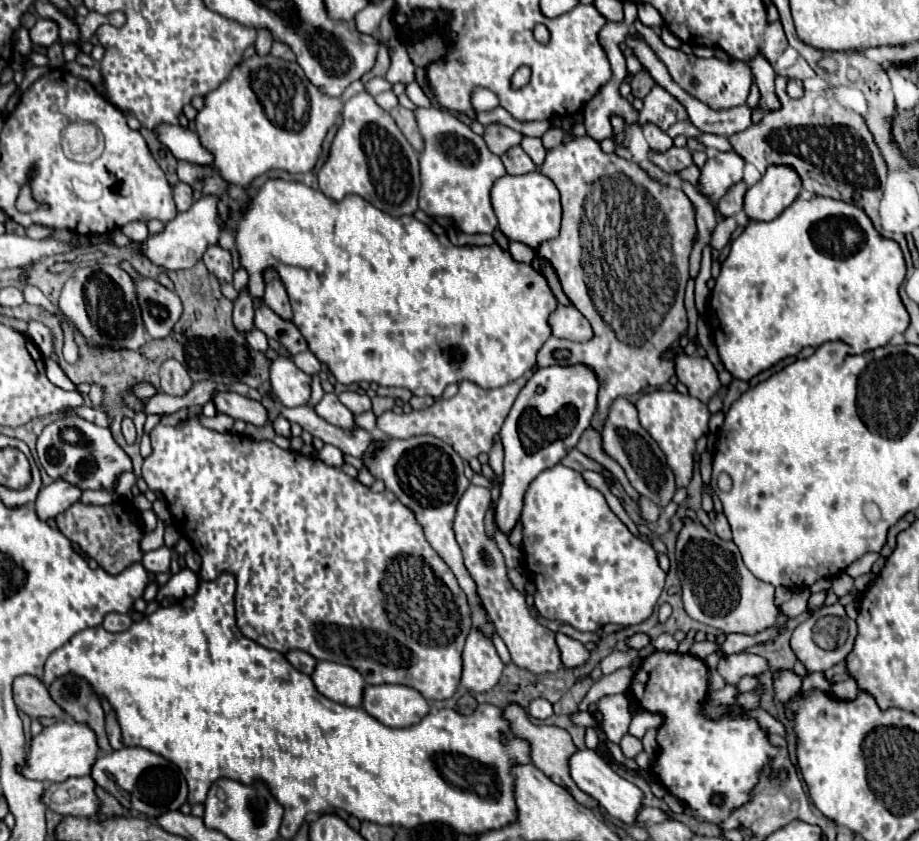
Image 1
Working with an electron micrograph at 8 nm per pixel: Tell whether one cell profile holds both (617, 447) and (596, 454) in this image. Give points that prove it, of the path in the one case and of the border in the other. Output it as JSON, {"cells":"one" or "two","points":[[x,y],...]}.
{"cells":"two","points":[[601,432],[602,451],[608,457],[618,462],[618,465],[626,472],[630,485],[641,496]]}

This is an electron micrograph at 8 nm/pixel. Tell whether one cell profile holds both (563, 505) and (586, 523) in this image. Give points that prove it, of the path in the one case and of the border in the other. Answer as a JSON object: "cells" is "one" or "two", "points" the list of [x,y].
{"cells":"one","points":[[575,515]]}

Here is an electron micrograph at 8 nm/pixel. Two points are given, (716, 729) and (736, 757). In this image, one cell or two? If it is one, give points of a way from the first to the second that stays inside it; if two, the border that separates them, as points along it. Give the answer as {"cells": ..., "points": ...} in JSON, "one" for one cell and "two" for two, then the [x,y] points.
{"cells":"one","points":[[731,742]]}

